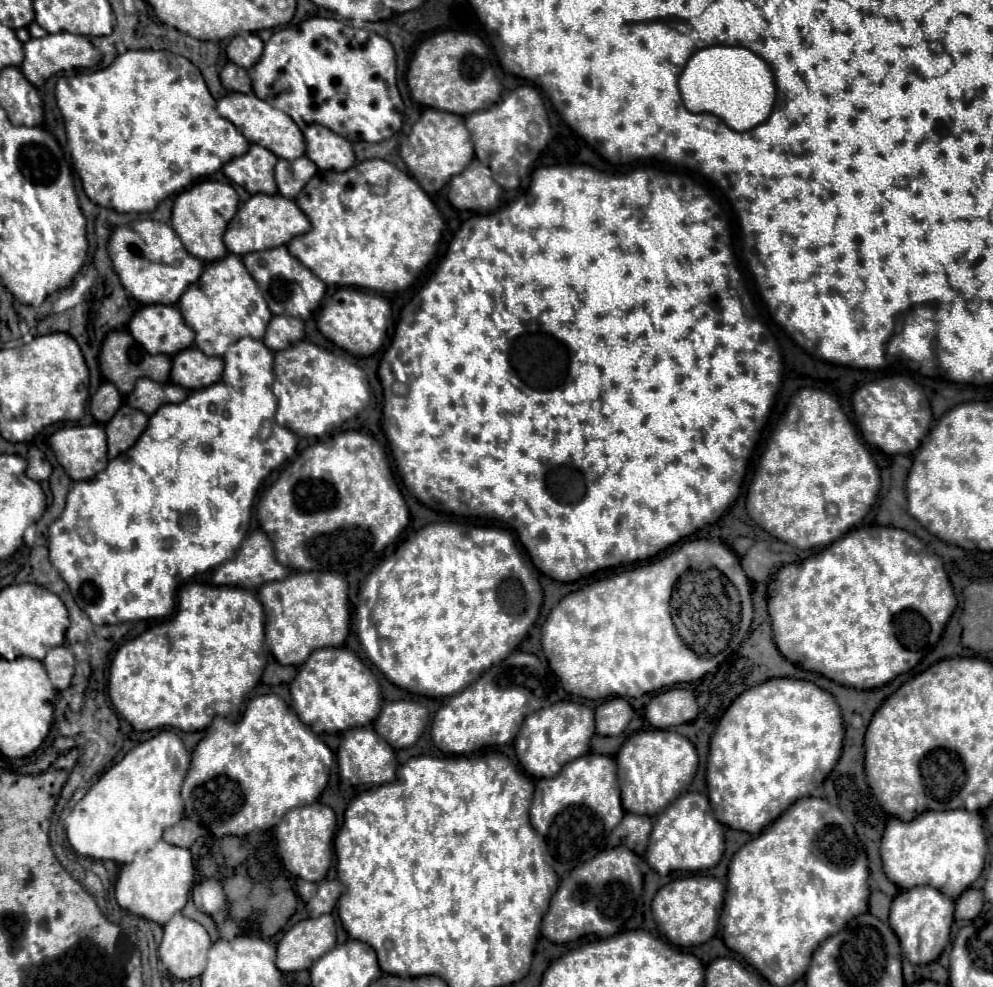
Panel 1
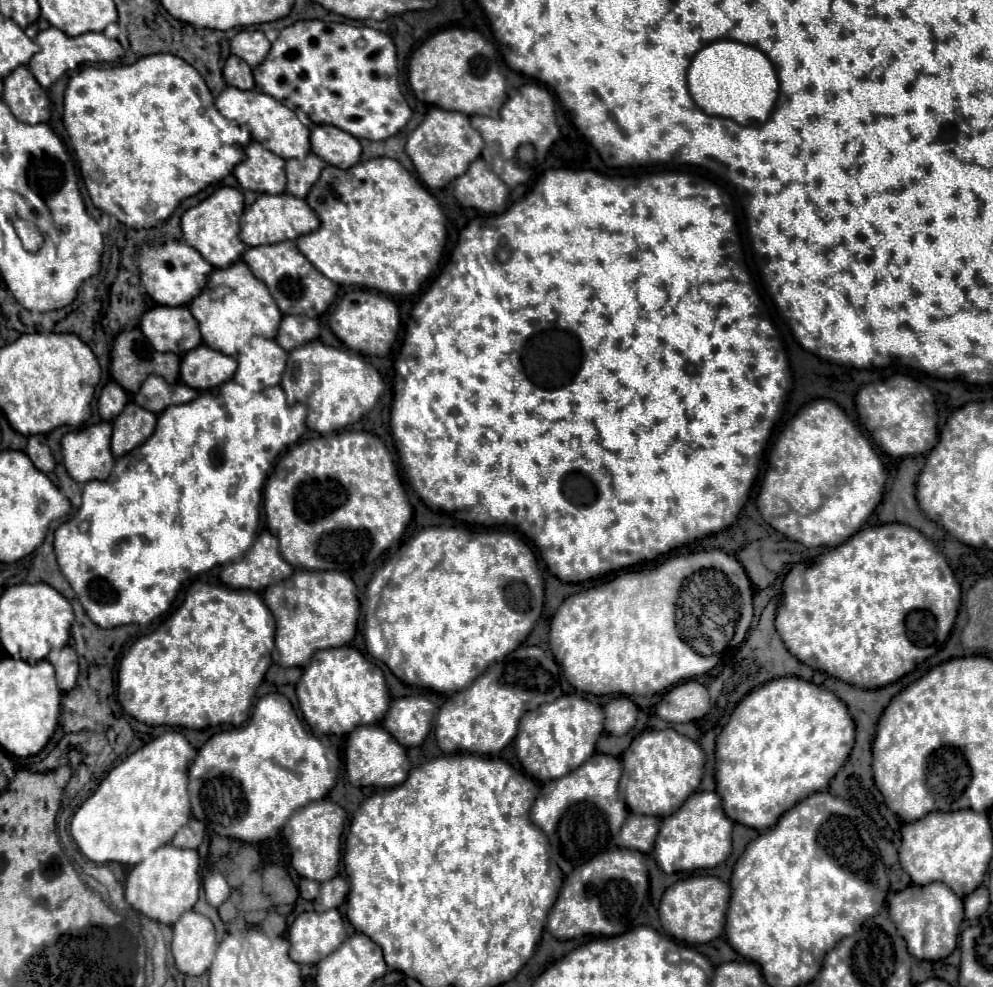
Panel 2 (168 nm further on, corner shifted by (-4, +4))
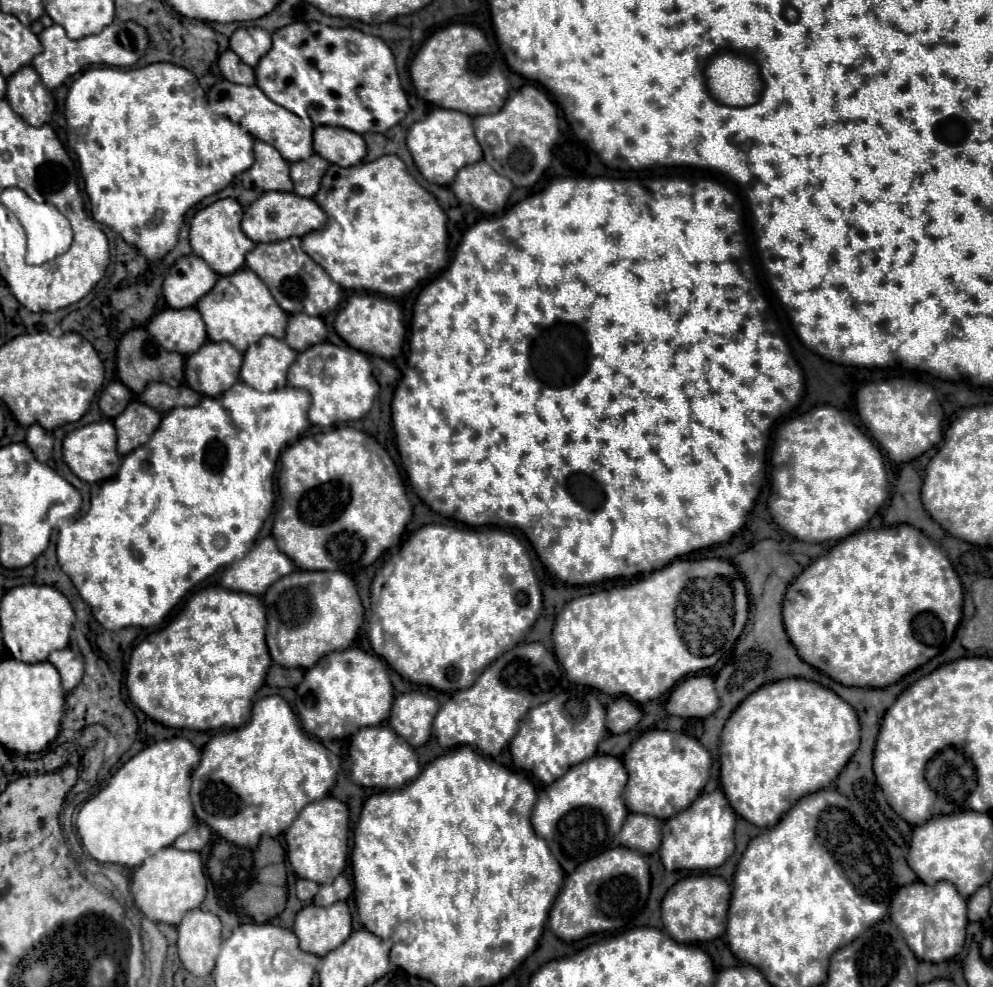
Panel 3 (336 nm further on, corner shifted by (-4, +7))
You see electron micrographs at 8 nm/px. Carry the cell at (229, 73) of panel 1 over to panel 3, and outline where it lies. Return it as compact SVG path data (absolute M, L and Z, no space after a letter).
M226 50L224 54L220 54L218 66L220 66L222 76L230 82L240 82L240 84L246 84L246 86L256 84L254 70L248 64L244 64L232 50Z

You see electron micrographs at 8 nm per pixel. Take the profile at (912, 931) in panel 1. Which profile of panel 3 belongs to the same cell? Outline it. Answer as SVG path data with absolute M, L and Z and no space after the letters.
M914 882L908 884L904 888L900 888L896 892L896 898L892 900L890 906L890 918L892 922L898 926L898 930L902 932L906 944L910 946L910 950L916 954L918 960L924 962L944 962L954 958L966 940L966 926L968 926L968 918L966 918L966 900L958 894L956 886L952 886L950 882L938 882L936 886L928 886L924 882Z

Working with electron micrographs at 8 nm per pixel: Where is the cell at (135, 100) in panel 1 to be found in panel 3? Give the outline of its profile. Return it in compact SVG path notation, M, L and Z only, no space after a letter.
M158 62L158 64L150 64L146 68L130 68L130 70L108 68L108 66L88 68L88 70L84 70L76 76L76 80L72 82L72 86L68 90L68 98L66 98L66 136L68 136L70 150L74 150L74 154L78 156L78 162L80 162L80 172L82 172L84 182L86 182L86 194L88 194L90 204L92 204L92 210L90 210L92 218L96 222L106 224L112 230L116 230L130 246L134 246L150 262L156 262L156 260L164 258L170 250L174 250L174 246L178 244L180 228L184 226L186 212L190 208L194 208L206 196L212 196L212 194L224 190L238 174L248 170L248 166L252 166L252 162L254 162L254 150L252 150L254 138L248 134L248 130L244 130L244 126L236 126L234 122L228 122L228 118L220 118L220 116L212 114L208 110L204 98L206 98L206 94L200 88L196 76L192 72L188 72L186 68L182 68L182 66L168 64L168 62Z

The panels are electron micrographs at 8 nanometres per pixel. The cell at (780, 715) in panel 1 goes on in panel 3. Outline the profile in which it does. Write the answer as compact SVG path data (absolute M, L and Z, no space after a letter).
M786 678L750 694L728 718L720 738L720 782L728 802L744 820L760 828L772 828L794 802L828 788L838 778L860 746L860 722L854 708L832 690L804 678Z

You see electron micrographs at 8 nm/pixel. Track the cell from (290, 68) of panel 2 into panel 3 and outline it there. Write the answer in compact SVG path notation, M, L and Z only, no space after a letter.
M294 22L294 24L288 24L284 28L276 30L272 34L272 48L270 48L270 52L256 66L256 84L264 90L264 94L268 94L268 98L272 98L272 102L276 102L276 104L292 110L292 112L301 118L312 118L312 122L316 126L321 124L342 126L342 128L348 128L348 130L358 132L358 134L364 134L364 132L386 132L388 128L396 126L407 115L408 110L410 110L408 98L402 89L400 78L398 78L396 62L394 62L394 56L392 56L390 48L380 38L368 36L368 34L364 34L360 30L354 30L354 28L330 28L330 26L324 26L324 24L318 24L318 22Z

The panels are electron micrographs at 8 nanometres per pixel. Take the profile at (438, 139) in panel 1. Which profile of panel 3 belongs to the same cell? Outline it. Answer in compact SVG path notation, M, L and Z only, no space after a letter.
M434 108L424 120L416 122L410 128L406 144L408 144L408 150L410 150L418 170L422 172L422 176L428 182L434 182L440 186L448 186L460 168L482 160L482 148L474 136L472 118L458 110Z

